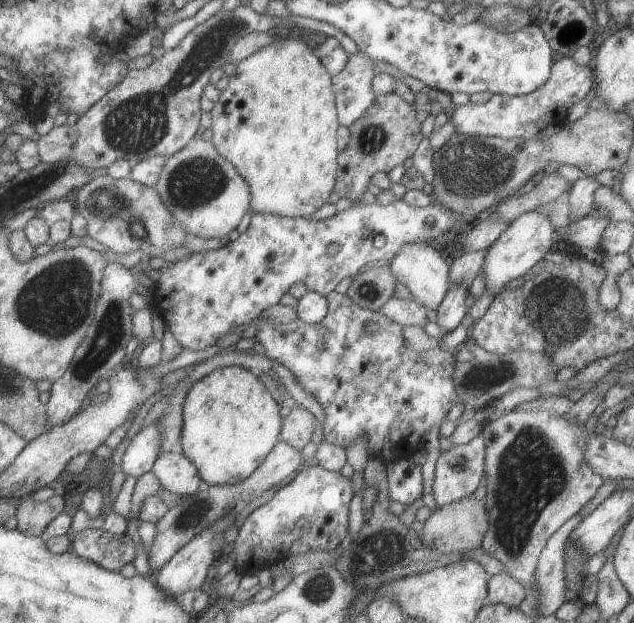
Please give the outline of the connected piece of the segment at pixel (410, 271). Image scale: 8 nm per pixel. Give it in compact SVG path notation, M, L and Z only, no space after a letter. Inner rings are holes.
M432 243L404 244L396 252L395 258L389 262L388 268L398 278L398 284L402 284L420 306L424 306L427 311L435 311L449 288L448 270L450 261L443 256L442 252L436 251Z

